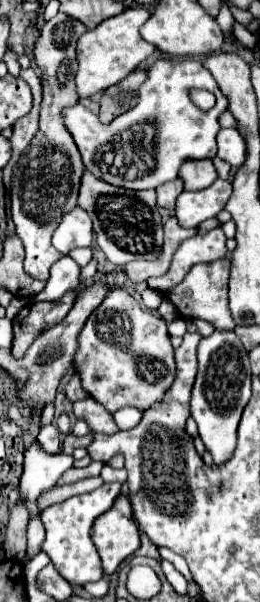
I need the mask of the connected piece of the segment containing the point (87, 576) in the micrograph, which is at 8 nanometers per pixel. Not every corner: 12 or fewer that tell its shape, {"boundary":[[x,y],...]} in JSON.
{"boundary":[[119,482],[41,512],[41,550],[67,582],[103,576],[89,532]]}

